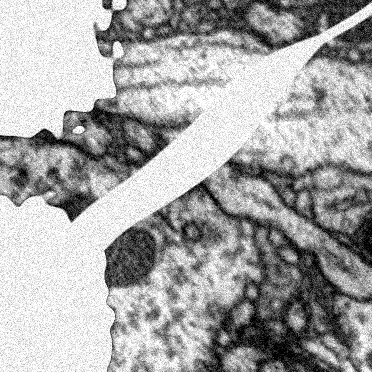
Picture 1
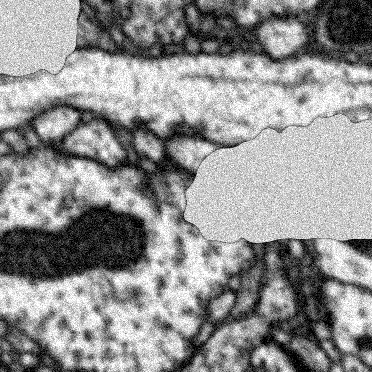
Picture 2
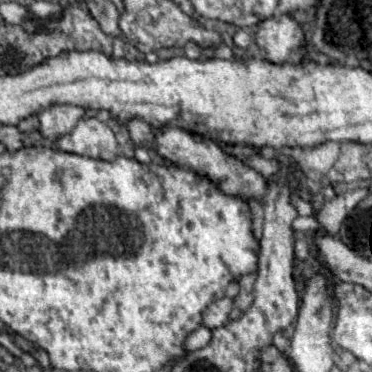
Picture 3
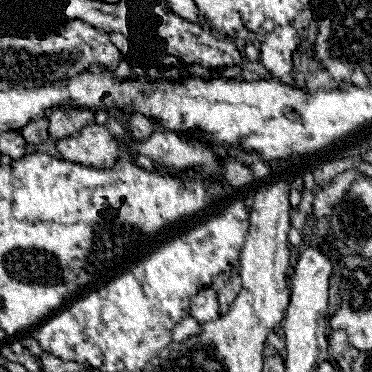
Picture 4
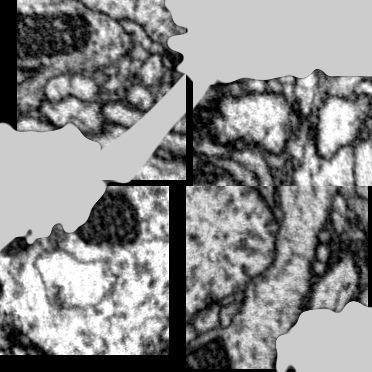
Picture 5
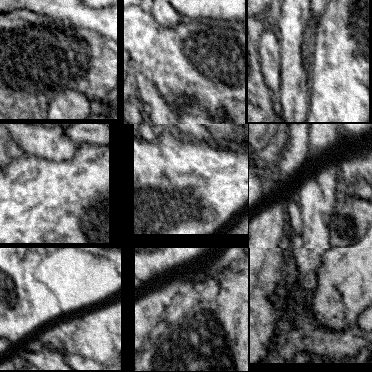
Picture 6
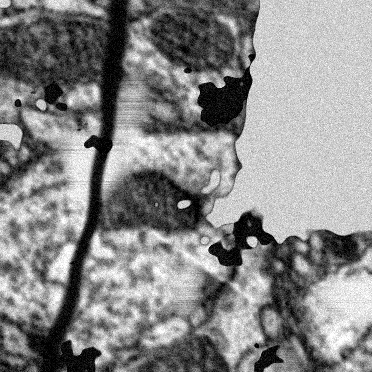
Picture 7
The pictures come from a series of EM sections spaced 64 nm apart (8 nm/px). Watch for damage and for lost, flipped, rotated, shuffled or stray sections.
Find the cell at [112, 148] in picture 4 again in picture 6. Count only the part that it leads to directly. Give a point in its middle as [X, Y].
[51, 144]

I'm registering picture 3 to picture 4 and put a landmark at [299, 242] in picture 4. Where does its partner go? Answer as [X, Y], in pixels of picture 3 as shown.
[308, 255]

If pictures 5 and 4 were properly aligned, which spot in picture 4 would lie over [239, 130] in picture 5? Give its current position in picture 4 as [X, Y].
[226, 120]

